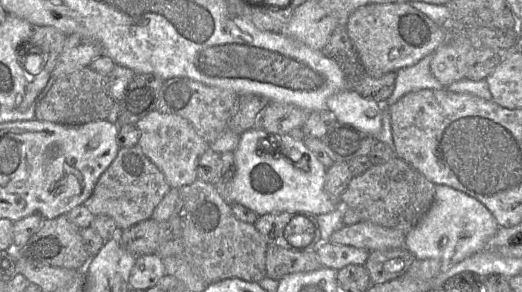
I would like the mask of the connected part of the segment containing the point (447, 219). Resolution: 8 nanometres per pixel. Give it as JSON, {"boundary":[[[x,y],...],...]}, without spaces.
{"boundary":[[[436,185],[435,198],[434,198],[433,204],[431,205],[427,213],[423,216],[423,218],[412,229],[410,229],[406,233],[405,247],[415,256],[416,259],[429,259],[429,258],[439,259],[443,263],[443,271],[444,271],[450,268],[451,266],[463,261],[464,259],[476,254],[477,252],[488,248],[488,241],[490,238],[492,238],[495,235],[498,228],[499,228],[499,225],[496,219],[494,218],[492,213],[480,201],[450,186]]]}

